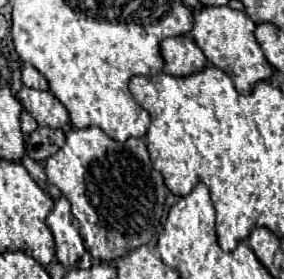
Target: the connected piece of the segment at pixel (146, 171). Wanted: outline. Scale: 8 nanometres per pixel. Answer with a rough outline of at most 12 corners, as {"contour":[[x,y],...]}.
{"contour":[[72,130],[46,160],[94,258],[148,244],[166,186],[142,138]]}

